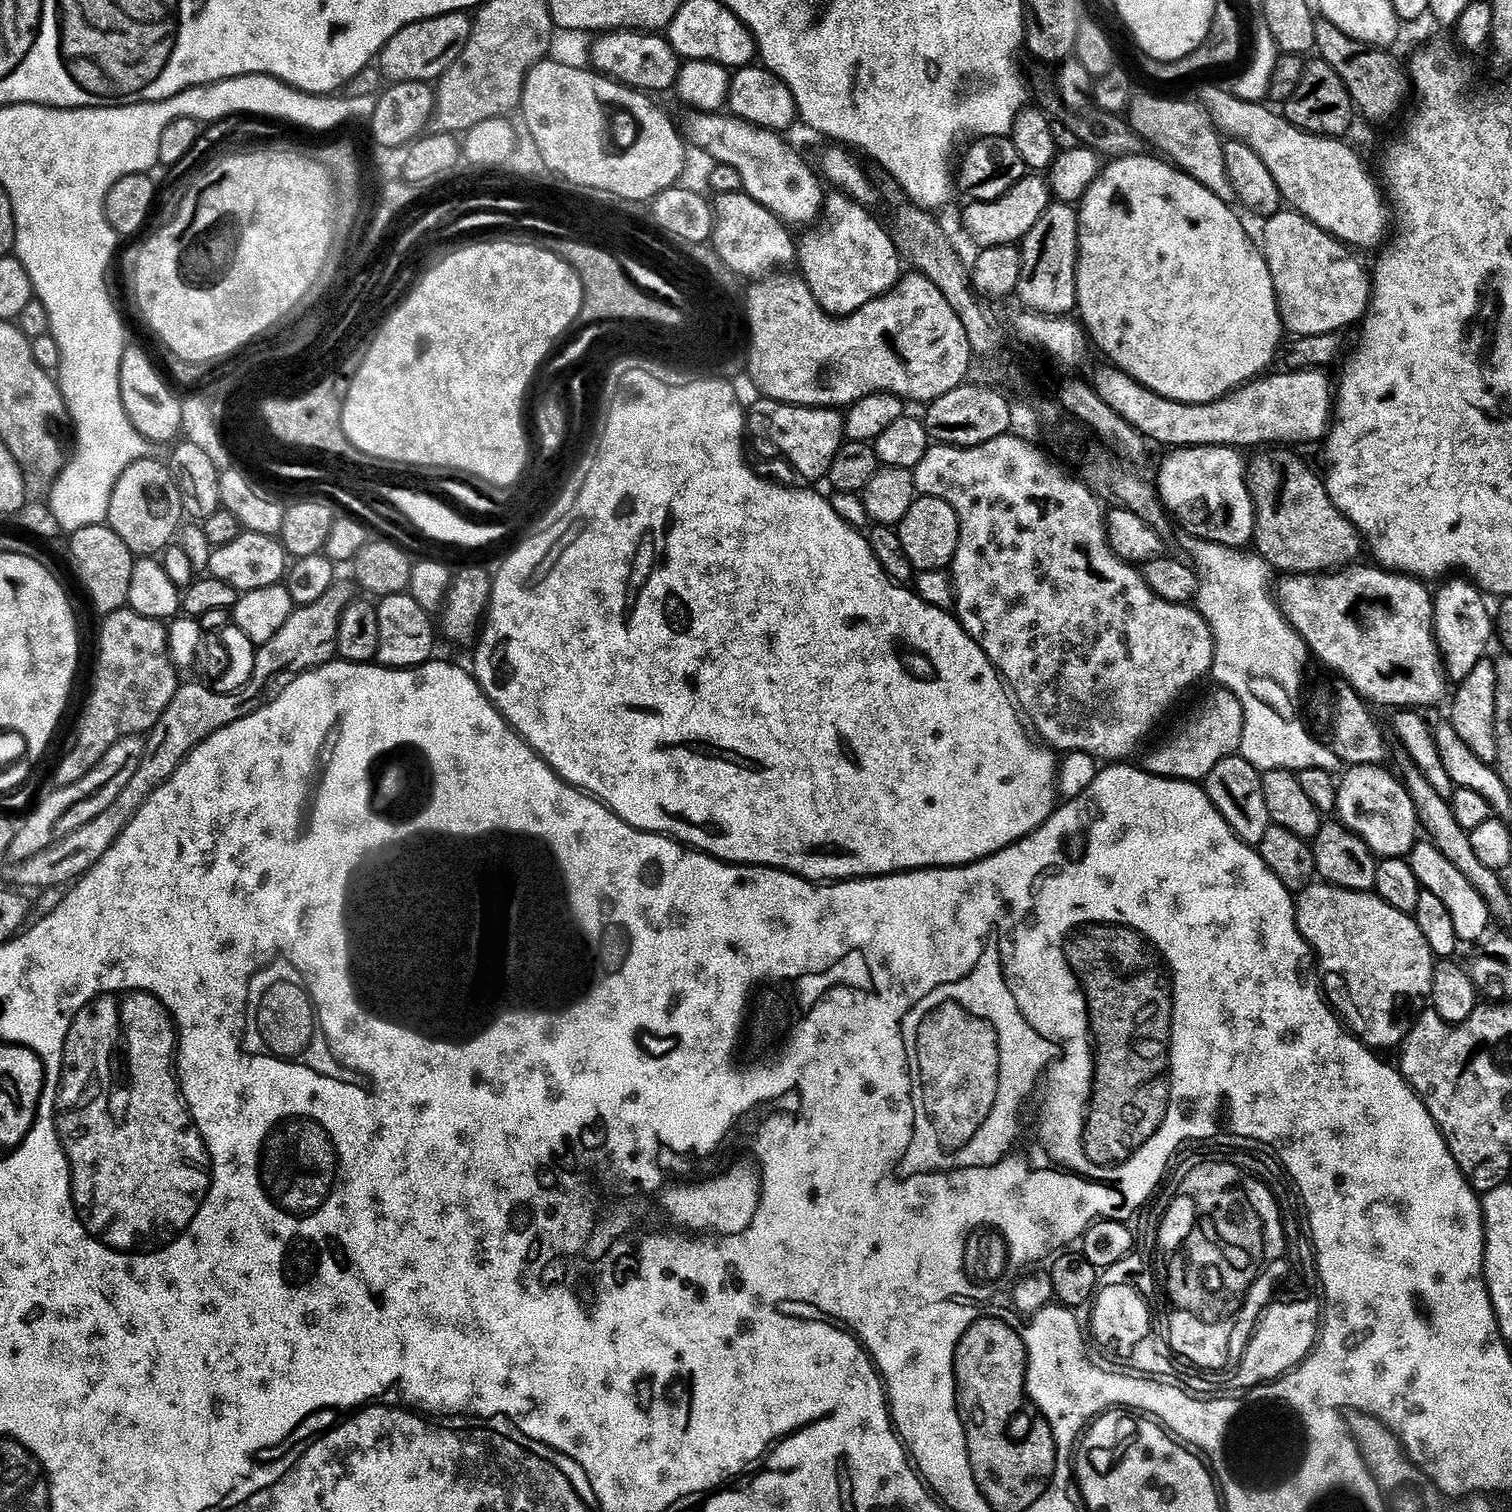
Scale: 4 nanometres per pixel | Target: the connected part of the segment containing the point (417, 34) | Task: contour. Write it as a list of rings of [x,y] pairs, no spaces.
[[[467,11],[451,12],[445,16],[419,20],[398,30],[398,34],[386,42],[378,57],[378,67],[384,73],[385,81],[392,84],[439,81],[444,71],[462,54],[472,33],[472,22],[473,17]]]

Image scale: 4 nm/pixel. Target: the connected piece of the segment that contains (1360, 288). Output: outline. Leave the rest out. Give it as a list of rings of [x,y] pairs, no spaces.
[[[1281,210],[1267,217],[1264,224],[1264,244],[1262,251],[1264,260],[1270,270],[1270,278],[1274,282],[1276,301],[1280,307],[1280,316],[1284,319],[1284,327],[1293,337],[1313,336],[1314,334],[1330,334],[1344,332],[1351,324],[1359,325],[1363,321],[1368,305],[1374,295],[1372,291],[1373,277],[1355,260],[1349,249],[1336,240],[1328,232],[1323,232],[1317,224],[1310,222],[1300,212]]]

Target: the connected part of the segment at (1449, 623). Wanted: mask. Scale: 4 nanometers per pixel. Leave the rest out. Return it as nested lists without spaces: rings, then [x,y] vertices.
[[[1471,579],[1448,580],[1434,592],[1434,635],[1449,681],[1465,679],[1474,666],[1485,659],[1488,639],[1494,636],[1494,616],[1488,613],[1485,593]]]

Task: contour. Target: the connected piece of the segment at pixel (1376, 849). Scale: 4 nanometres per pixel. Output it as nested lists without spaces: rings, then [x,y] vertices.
[[[1358,764],[1339,777],[1335,815],[1339,823],[1363,842],[1377,857],[1407,857],[1418,841],[1418,817],[1415,803],[1403,783],[1390,776],[1385,767]]]

